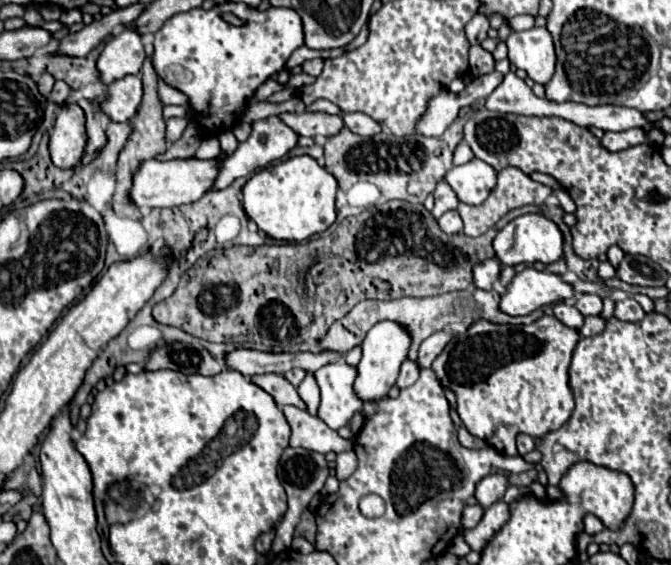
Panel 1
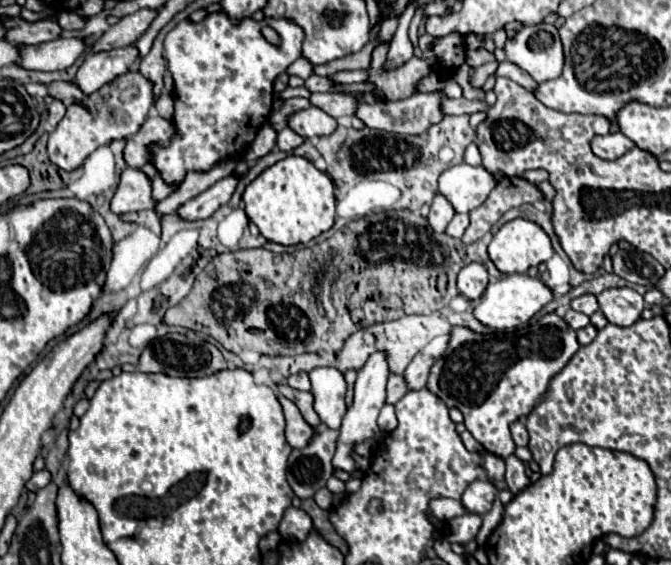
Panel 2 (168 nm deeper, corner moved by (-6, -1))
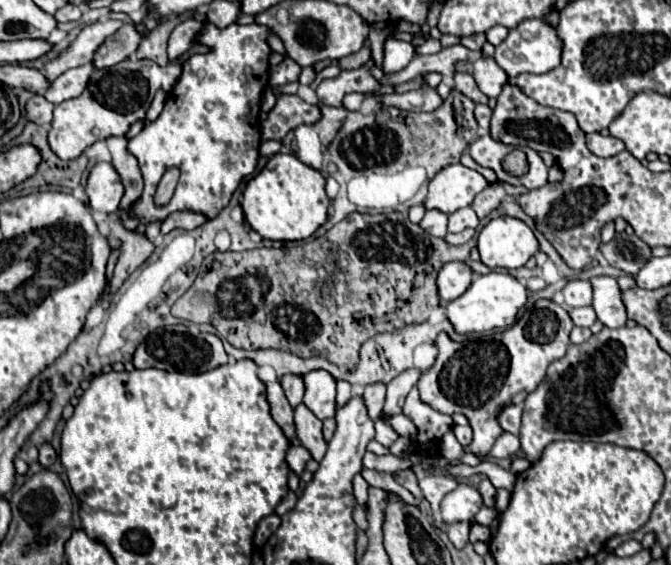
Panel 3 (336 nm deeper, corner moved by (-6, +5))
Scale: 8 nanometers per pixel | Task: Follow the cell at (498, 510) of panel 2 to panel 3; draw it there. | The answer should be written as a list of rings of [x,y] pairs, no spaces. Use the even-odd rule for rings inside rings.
[[[489,479],[481,481],[481,485],[479,485],[479,491],[481,491],[481,495],[483,495],[485,507],[495,507],[495,487],[491,485],[491,481],[489,481]]]

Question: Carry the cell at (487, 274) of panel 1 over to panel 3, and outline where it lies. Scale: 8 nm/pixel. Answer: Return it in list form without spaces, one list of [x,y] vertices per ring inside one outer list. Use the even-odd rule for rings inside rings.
[[[453,261],[445,265],[445,269],[441,269],[441,273],[437,275],[441,301],[453,301],[461,297],[469,289],[471,279],[473,279],[473,271],[467,263]]]

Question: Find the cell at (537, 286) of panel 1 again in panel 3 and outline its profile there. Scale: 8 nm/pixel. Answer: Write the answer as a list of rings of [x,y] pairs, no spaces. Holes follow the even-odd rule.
[[[491,271],[487,275],[475,275],[471,287],[447,307],[447,317],[455,325],[457,333],[471,331],[489,331],[489,329],[507,329],[517,319],[519,311],[525,307],[529,297],[527,287],[509,273]]]

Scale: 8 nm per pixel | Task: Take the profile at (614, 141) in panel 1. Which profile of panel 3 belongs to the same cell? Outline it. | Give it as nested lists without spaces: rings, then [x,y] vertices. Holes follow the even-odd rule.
[[[589,133],[587,145],[597,157],[613,157],[625,149],[625,143],[613,135],[601,135],[601,133]]]

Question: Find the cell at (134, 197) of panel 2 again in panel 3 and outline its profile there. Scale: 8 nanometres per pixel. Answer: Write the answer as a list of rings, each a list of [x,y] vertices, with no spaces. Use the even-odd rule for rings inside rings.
[[[97,163],[87,181],[87,205],[93,211],[115,213],[123,199],[125,187],[111,163]]]

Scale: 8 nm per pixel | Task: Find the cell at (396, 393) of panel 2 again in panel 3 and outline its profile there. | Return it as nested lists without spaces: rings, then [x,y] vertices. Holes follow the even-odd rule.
[[[371,383],[363,389],[363,397],[369,409],[369,417],[377,419],[381,415],[381,409],[385,405],[385,395],[387,395],[387,385],[385,383]]]

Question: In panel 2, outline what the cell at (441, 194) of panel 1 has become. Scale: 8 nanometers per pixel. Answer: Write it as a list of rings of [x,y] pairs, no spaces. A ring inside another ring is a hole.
[[[435,195],[433,205],[431,205],[431,211],[427,215],[427,221],[433,227],[433,231],[445,233],[445,229],[447,229],[449,221],[453,219],[453,215],[455,215],[455,211],[453,211],[451,203],[443,195]]]

